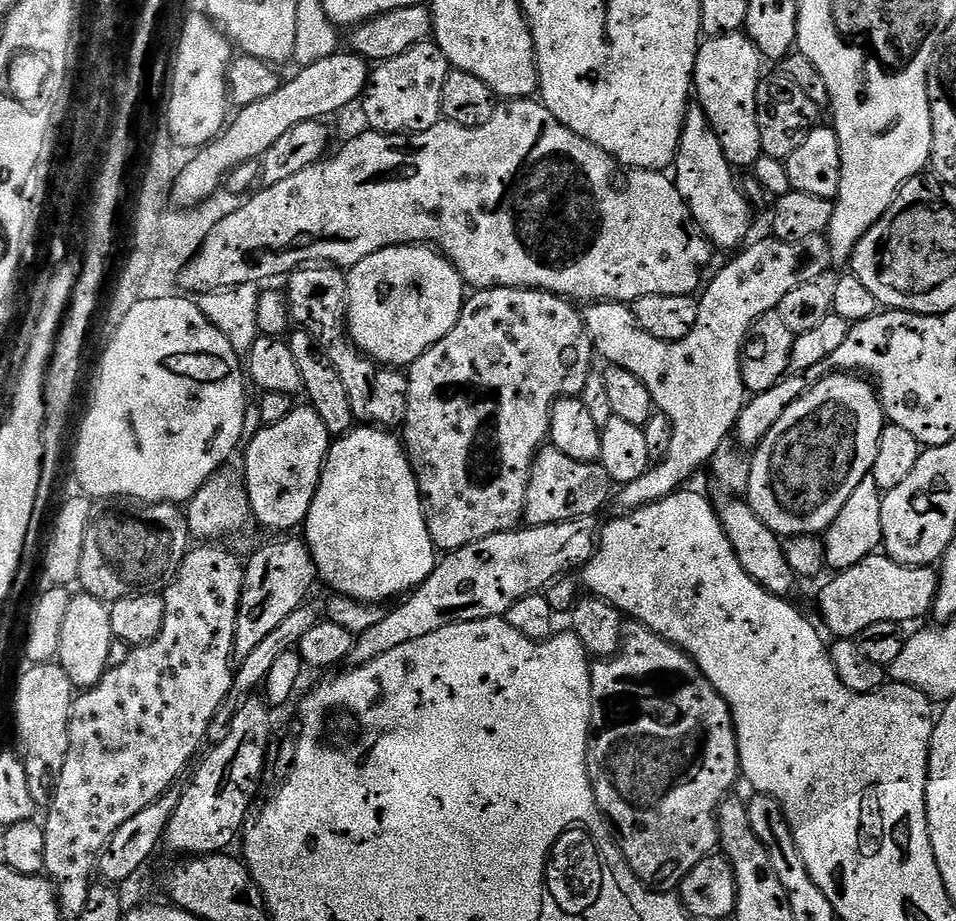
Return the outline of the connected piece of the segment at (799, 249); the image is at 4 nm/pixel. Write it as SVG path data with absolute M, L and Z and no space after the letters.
M811 236L805 240L791 242L775 238L767 239L760 240L757 244L749 243L743 251L736 254L741 256L731 257L725 269L713 280L707 281L703 289L704 297L701 295L698 300L700 309L694 330L690 330L686 338L673 344L643 332L640 323L634 318L631 307L627 304L592 302L585 307L588 309L583 309L584 324L588 327L588 336L592 339L595 355L599 359L601 356L602 359L609 360L607 363L611 367L630 370L630 374L637 376L642 386L650 390L653 405L658 409L659 415L672 423L672 441L664 459L653 463L648 472L642 474L642 478L623 485L615 493L614 504L616 500L617 506L622 510L621 513L631 514L638 508L665 500L672 493L681 491L682 486L687 485L684 483L703 464L705 467L714 458L718 446L725 444L733 435L736 419L740 417L740 412L746 403L746 389L740 373L740 351L753 322L762 318L767 312L777 311L782 298L786 298L790 290L796 289L797 286L817 283L821 279L820 275L832 264L832 251L824 236Z

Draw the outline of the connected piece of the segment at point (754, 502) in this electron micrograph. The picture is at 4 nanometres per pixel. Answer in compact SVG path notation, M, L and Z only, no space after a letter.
M836 372L831 376L827 376L825 380L820 380L810 391L799 396L790 406L786 406L782 418L778 418L778 422L774 422L774 426L764 435L763 440L761 440L760 447L755 449L748 469L746 503L752 507L754 514L761 522L766 526L770 526L770 530L781 538L787 538L789 536L820 536L827 532L828 527L838 518L842 506L846 506L850 494L854 494L854 490L858 490L860 483L871 473L872 467L874 466L874 458L878 458L878 446L880 445L885 423L884 407L880 405L879 395L875 387L863 375Z

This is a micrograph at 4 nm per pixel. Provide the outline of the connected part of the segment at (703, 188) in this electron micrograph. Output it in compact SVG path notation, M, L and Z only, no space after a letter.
M698 106L689 107L684 120L682 138L676 151L675 172L674 183L678 194L682 194L690 214L704 235L717 249L739 249L749 239L748 231L752 228L750 200L745 189L736 185L737 173L726 154L722 154L722 142L718 142L714 126L710 126L706 114Z

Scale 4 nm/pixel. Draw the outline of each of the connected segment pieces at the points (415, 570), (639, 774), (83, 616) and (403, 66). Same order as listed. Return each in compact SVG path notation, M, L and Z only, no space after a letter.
M356 426L351 432L342 437L333 439L328 449L328 456L324 459L324 469L320 475L320 485L316 487L314 502L308 511L308 518L302 525L303 535L306 537L308 549L312 551L312 561L316 563L316 574L321 581L325 580L333 589L333 593L341 596L349 596L351 600L362 600L370 604L383 605L384 600L395 601L405 594L411 594L430 574L436 569L438 563L438 549L430 538L430 530L426 526L424 517L424 500L420 496L420 487L416 481L416 475L412 473L412 464L408 460L408 454L404 451L404 445L396 440L391 431L379 426Z
M643 626L632 627L627 629L624 643L621 644L617 655L601 659L591 665L592 727L598 731L588 742L588 777L592 783L596 804L604 813L607 823L614 829L615 835L618 837L620 852L624 856L624 861L630 866L630 870L643 884L647 884L653 890L676 890L686 878L686 874L690 874L690 870L694 870L694 866L698 866L698 862L702 862L717 851L716 813L721 802L735 789L732 787L735 786L736 779L739 781L742 776L738 738L736 737L736 727L732 721L731 708L722 698L722 694L718 694L718 690L714 690L714 686L702 674L700 667L681 648L666 642L650 629Z
M76 594L70 602L70 610L66 610L66 618L62 621L58 663L66 670L70 682L77 689L94 687L110 667L114 637L108 609L109 605L105 601L87 594Z
M435 42L414 46L406 54L398 54L398 58L379 61L371 69L364 95L358 101L368 123L365 125L386 136L430 130L442 118L442 86L446 86L449 71L446 54L442 54Z

